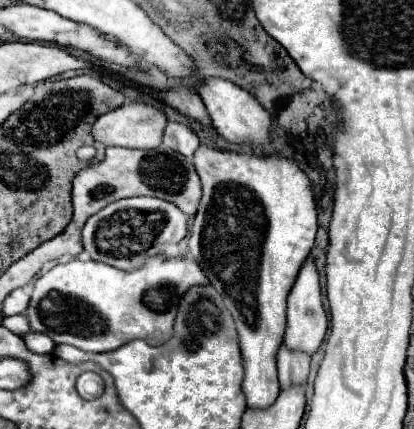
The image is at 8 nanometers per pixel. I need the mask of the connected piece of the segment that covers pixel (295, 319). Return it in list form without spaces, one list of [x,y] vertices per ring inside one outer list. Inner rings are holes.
[[[309,258],[303,268],[299,270],[299,276],[295,280],[295,286],[291,288],[289,300],[287,300],[287,330],[285,330],[285,346],[291,352],[305,352],[315,354],[325,338],[327,332],[327,314],[323,310],[321,302],[321,286],[319,286],[319,272],[315,268],[315,262]]]

